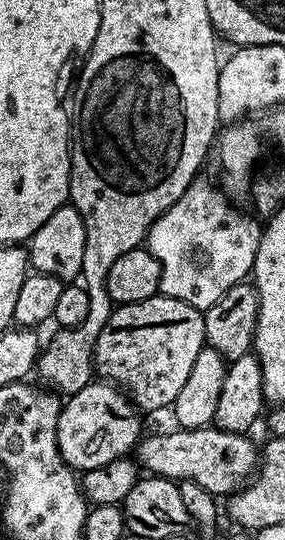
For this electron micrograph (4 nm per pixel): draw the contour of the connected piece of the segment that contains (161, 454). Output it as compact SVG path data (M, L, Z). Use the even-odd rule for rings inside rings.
M217 427L175 428L175 433L143 436L136 446L136 461L147 474L169 477L171 481L200 483L204 491L215 495L233 495L255 476L260 464L260 449L245 433L229 433Z

